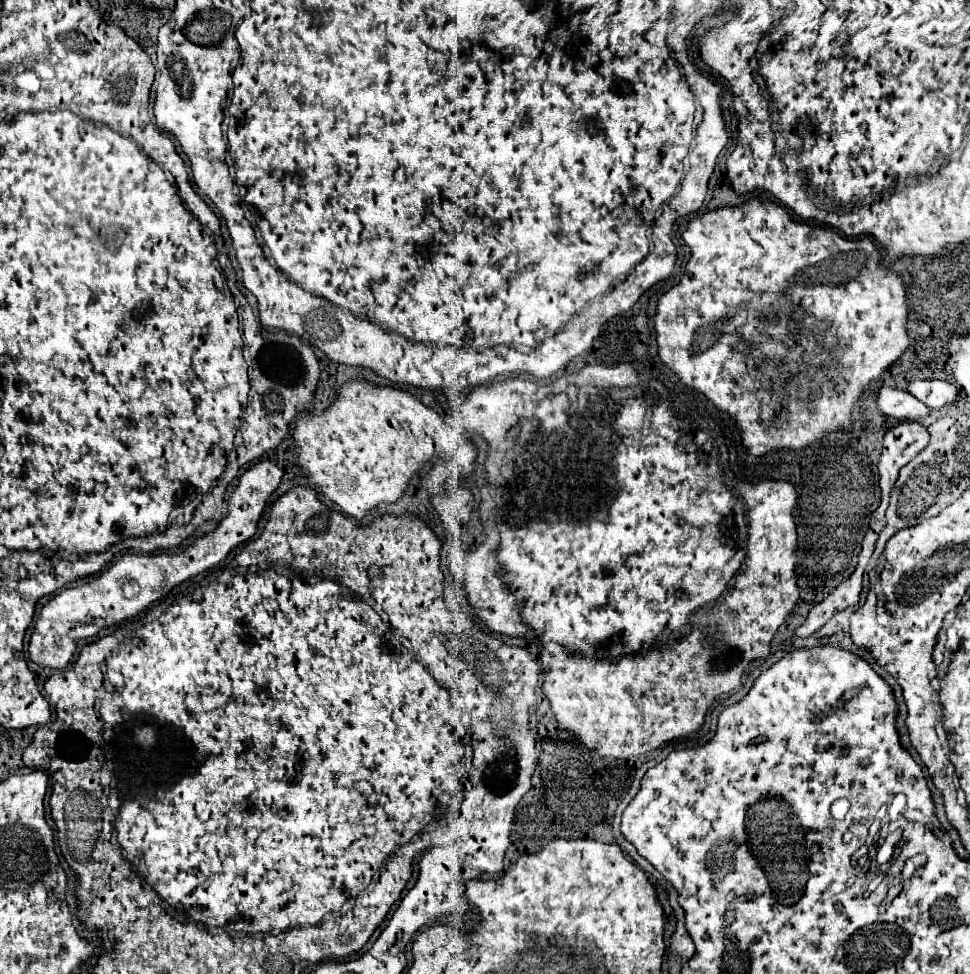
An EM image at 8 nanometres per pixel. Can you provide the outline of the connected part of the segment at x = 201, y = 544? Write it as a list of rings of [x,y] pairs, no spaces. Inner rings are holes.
[[[262,459],[260,463],[244,471],[244,475],[240,477],[238,487],[228,499],[228,515],[218,523],[218,527],[206,537],[200,537],[194,545],[190,545],[182,553],[174,553],[174,555],[170,553],[148,553],[148,555],[126,553],[116,563],[112,563],[108,569],[104,569],[96,579],[84,585],[68,587],[60,591],[56,597],[52,597],[42,607],[40,617],[34,623],[32,643],[28,643],[30,659],[42,667],[52,667],[52,669],[66,667],[80,639],[94,637],[102,629],[108,629],[124,619],[138,615],[150,603],[156,603],[166,593],[170,593],[172,587],[224,561],[226,555],[236,545],[244,543],[256,533],[256,527],[266,509],[266,503],[270,495],[278,489],[282,475],[284,471],[276,463]]]

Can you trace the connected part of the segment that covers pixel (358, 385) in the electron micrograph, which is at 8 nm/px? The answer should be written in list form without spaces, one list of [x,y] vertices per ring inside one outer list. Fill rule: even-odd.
[[[350,381],[342,385],[340,393],[324,415],[302,415],[296,421],[294,431],[300,469],[304,469],[312,485],[318,485],[318,489],[330,501],[338,503],[338,507],[342,507],[344,513],[354,519],[362,519],[382,501],[396,503],[420,467],[438,455],[456,459],[460,465],[470,467],[474,463],[472,459],[476,459],[476,447],[468,439],[464,439],[464,445],[460,441],[462,437],[458,429],[452,429],[436,411],[422,405],[410,393],[392,387],[376,387],[366,381]]]

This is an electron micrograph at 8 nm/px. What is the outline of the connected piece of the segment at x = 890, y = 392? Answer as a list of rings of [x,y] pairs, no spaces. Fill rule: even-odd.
[[[880,387],[876,397],[876,407],[880,413],[896,417],[900,421],[918,421],[930,413],[930,409],[914,399],[908,391],[892,389],[892,387]]]

